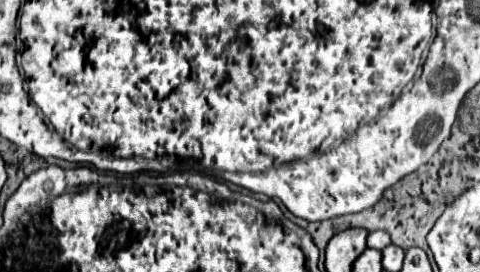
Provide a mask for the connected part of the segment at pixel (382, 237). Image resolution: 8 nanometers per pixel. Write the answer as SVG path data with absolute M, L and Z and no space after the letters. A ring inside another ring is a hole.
M374 231L368 235L368 247L370 249L384 249L386 245L390 245L390 235L386 231Z

